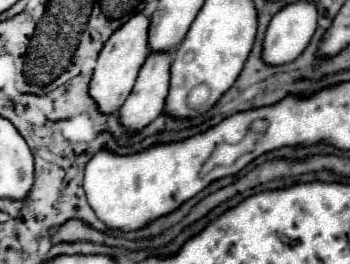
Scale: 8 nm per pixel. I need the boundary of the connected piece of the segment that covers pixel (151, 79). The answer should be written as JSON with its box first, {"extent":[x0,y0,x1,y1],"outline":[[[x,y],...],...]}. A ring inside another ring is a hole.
{"extent":[120,51,170,131],"outline":[[[152,51],[146,57],[130,97],[120,107],[120,119],[130,131],[146,127],[164,111],[170,91],[170,67],[170,51]]]}

